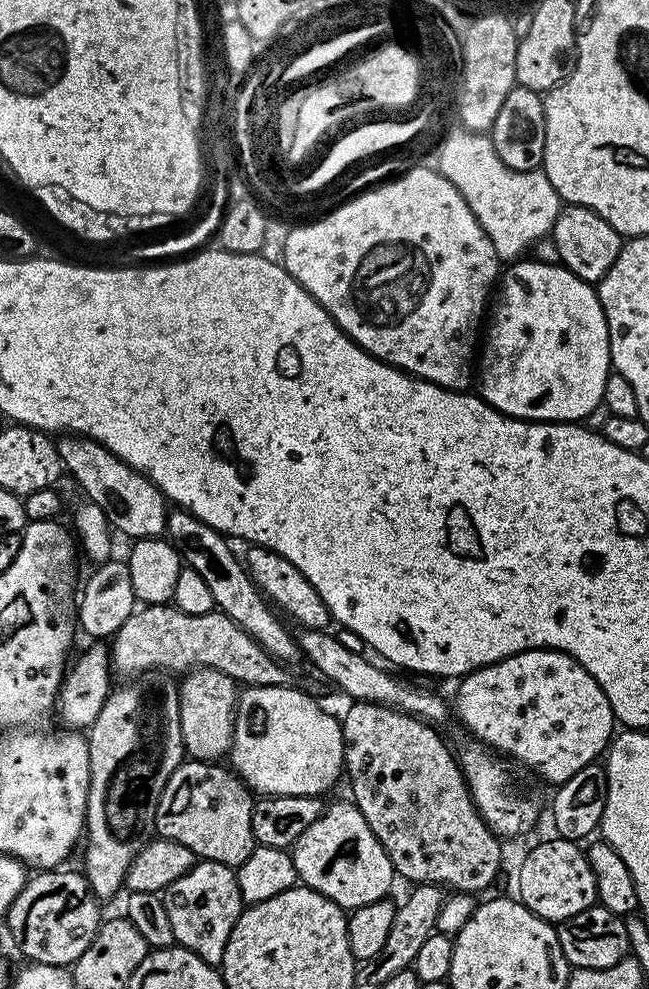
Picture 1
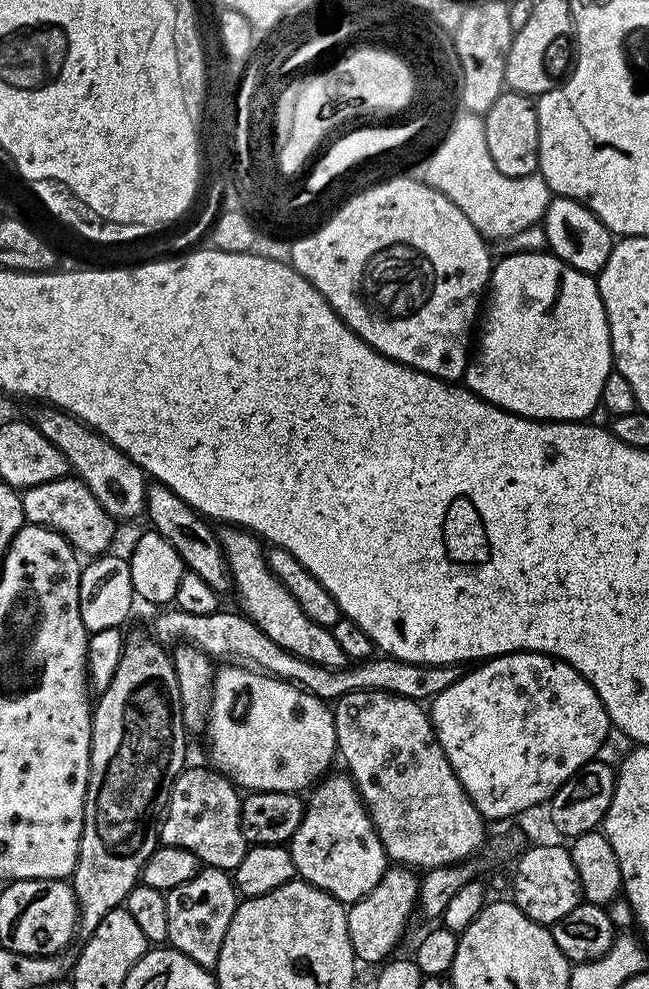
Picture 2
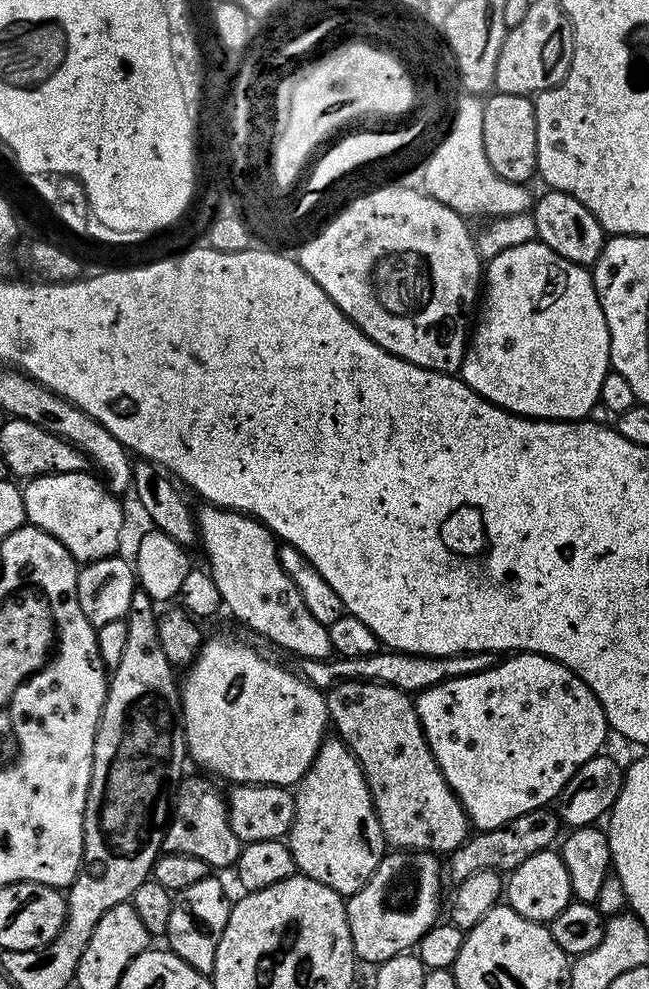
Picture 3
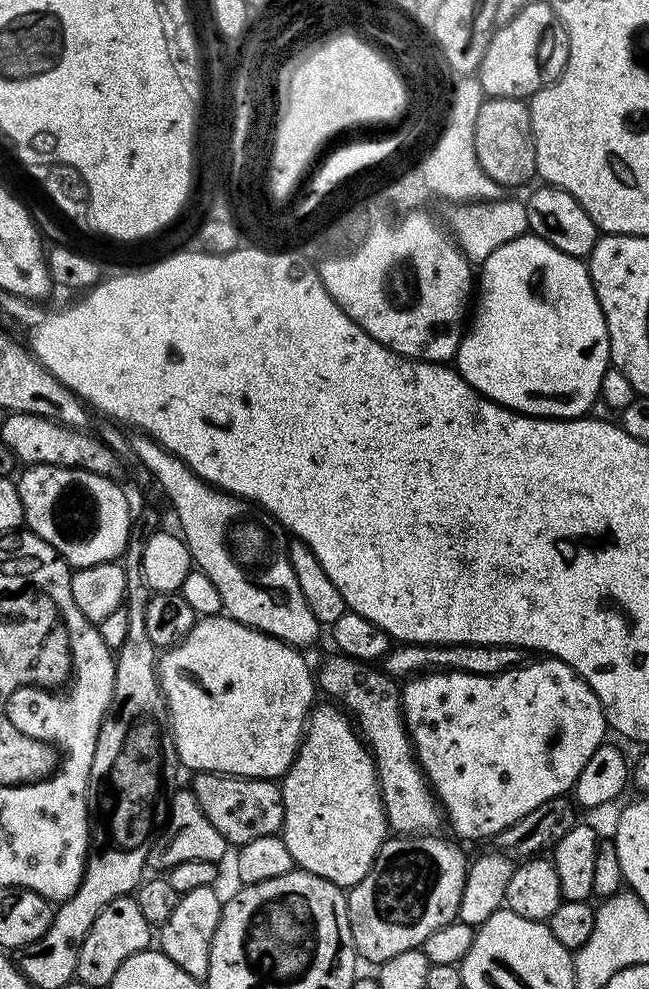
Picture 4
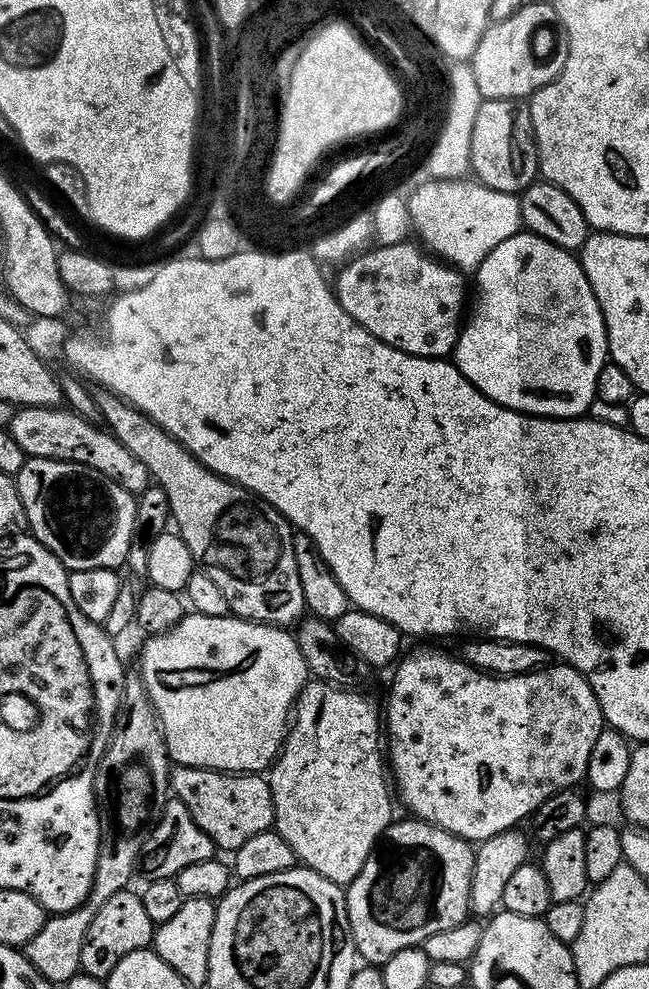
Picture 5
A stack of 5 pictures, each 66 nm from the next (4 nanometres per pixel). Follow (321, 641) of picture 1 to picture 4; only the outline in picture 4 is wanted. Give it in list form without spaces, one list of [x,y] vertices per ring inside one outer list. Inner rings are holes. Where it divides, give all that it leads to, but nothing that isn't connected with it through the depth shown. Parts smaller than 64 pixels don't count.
[[[136,434],[128,448],[149,469],[153,481],[160,483],[165,498],[172,503],[172,512],[180,523],[179,535],[190,550],[193,565],[222,594],[226,615],[294,648],[304,650],[307,644],[314,643],[322,625],[314,618],[310,606],[306,606],[302,586],[294,578],[285,528],[255,503],[207,484],[152,437]]]

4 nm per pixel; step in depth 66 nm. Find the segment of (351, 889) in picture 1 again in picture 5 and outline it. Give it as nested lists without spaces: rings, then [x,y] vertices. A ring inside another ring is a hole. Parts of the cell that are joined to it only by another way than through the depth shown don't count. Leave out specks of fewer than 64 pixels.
[[[309,679],[295,701],[294,719],[280,754],[266,772],[276,811],[275,831],[288,843],[290,850],[294,850],[303,867],[341,886],[348,885],[358,870],[362,870],[366,858],[372,855],[372,849],[380,843],[380,837],[394,819],[394,796],[386,775],[382,740],[376,737],[382,732],[382,712],[376,709],[370,697],[356,691],[360,690]]]

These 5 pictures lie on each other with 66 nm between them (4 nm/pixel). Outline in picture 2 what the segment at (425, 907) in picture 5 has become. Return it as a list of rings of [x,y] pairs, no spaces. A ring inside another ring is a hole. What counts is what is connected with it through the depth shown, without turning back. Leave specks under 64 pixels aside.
[[[390,866],[384,871],[382,882],[374,890],[362,898],[357,904],[351,905],[347,909],[348,913],[348,933],[350,934],[350,946],[356,953],[357,961],[368,964],[379,965],[387,961],[393,955],[396,943],[404,936],[404,931],[408,928],[408,919],[411,918],[412,912],[417,911],[418,901],[420,899],[420,876],[411,868],[403,866]]]

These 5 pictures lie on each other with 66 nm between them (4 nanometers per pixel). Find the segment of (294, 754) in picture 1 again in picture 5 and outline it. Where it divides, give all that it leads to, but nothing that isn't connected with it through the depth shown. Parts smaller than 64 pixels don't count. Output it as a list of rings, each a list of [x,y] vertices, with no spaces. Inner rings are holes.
[[[189,611],[179,622],[167,632],[149,635],[148,641],[140,648],[140,669],[138,675],[140,683],[156,717],[160,719],[160,729],[164,731],[164,741],[168,747],[169,757],[177,765],[185,768],[213,768],[215,772],[235,772],[237,774],[260,774],[272,767],[280,748],[284,744],[284,737],[288,735],[290,717],[294,712],[294,701],[300,691],[310,679],[306,662],[302,658],[302,650],[298,650],[295,635],[287,627],[275,624],[258,624],[254,620],[242,620],[231,614],[226,616],[207,616],[201,612]]]

